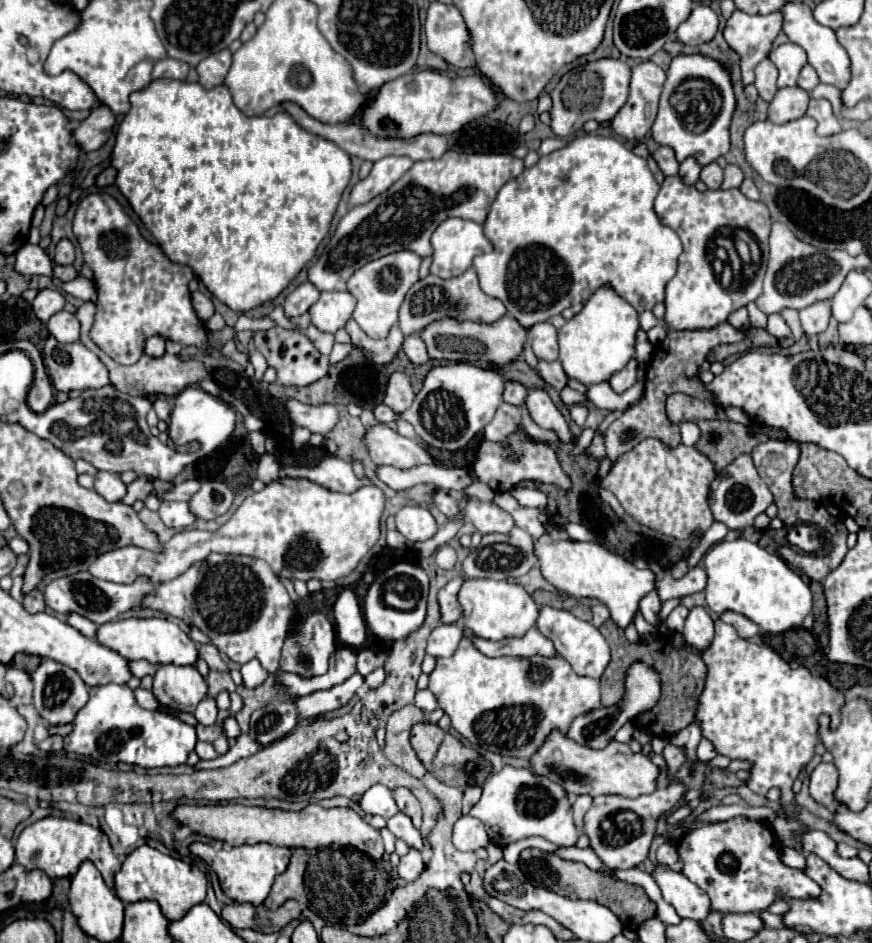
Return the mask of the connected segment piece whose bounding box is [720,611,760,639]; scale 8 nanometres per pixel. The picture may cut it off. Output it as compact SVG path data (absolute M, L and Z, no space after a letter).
M724 611L724 613L720 615L720 619L722 619L724 623L734 625L736 631L738 631L738 635L744 637L744 639L750 639L750 637L754 637L754 635L760 631L760 627L758 627L756 623L752 623L748 617L744 617L744 615L736 613L736 611Z

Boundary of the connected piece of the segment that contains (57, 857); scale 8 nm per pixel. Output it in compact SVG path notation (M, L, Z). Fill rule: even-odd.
M44 817L24 827L16 841L16 863L24 865L26 869L42 869L50 879L72 877L86 859L98 867L106 885L114 889L114 875L120 871L120 859L114 855L106 833L98 827L66 817Z

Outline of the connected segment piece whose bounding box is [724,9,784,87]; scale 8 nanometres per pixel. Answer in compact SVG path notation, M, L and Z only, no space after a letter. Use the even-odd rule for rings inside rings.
M740 9L726 21L724 37L728 45L742 57L742 83L744 87L754 81L754 67L770 53L772 41L782 29L782 13L750 15Z

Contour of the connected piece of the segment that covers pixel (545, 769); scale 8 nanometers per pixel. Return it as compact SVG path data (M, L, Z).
M552 731L546 739L544 747L532 755L532 771L536 775L546 775L554 783L560 783L566 793L588 793L596 795L624 795L638 797L656 791L656 781L660 775L660 767L656 767L648 755L634 753L628 745L610 741L604 749L590 749L570 741L560 731Z

